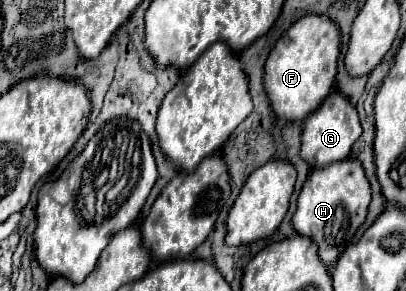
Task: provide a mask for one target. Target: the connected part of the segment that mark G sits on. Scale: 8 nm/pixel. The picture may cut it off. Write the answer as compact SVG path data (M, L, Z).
M333 92L327 96L327 100L305 118L303 122L303 144L301 144L301 158L309 162L313 168L323 168L327 164L345 160L351 152L353 142L361 136L361 124L357 118L355 106L341 94Z

